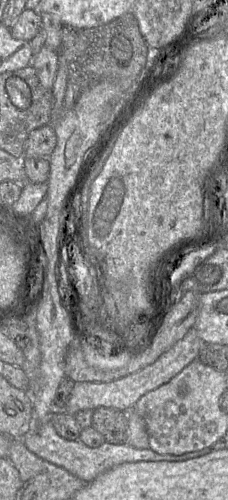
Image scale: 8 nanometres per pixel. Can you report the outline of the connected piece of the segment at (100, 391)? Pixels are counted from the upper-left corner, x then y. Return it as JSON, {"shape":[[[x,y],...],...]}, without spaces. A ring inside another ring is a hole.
{"shape":[[[194,327],[164,352],[154,363],[128,376],[110,382],[76,382],[69,396],[66,413],[74,415],[80,410],[95,410],[99,407],[114,408],[120,411],[132,407],[144,394],[170,381],[187,365],[197,359],[204,343]]]}

